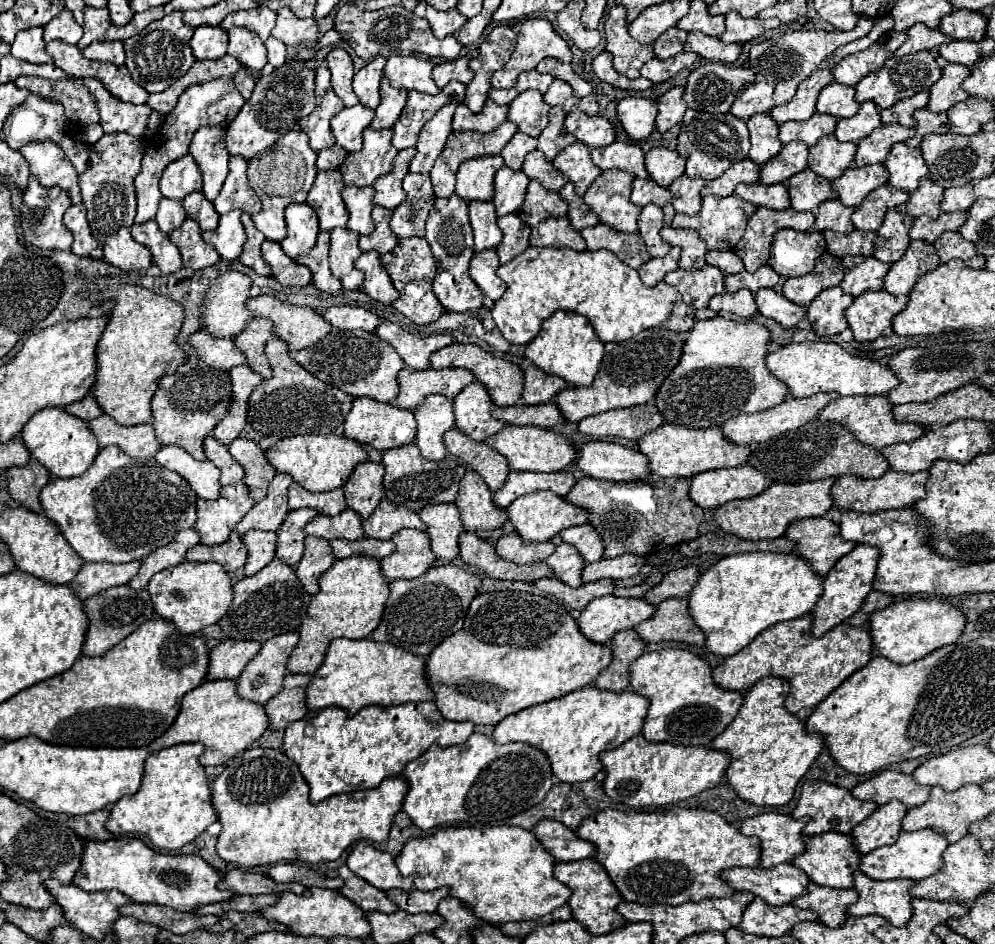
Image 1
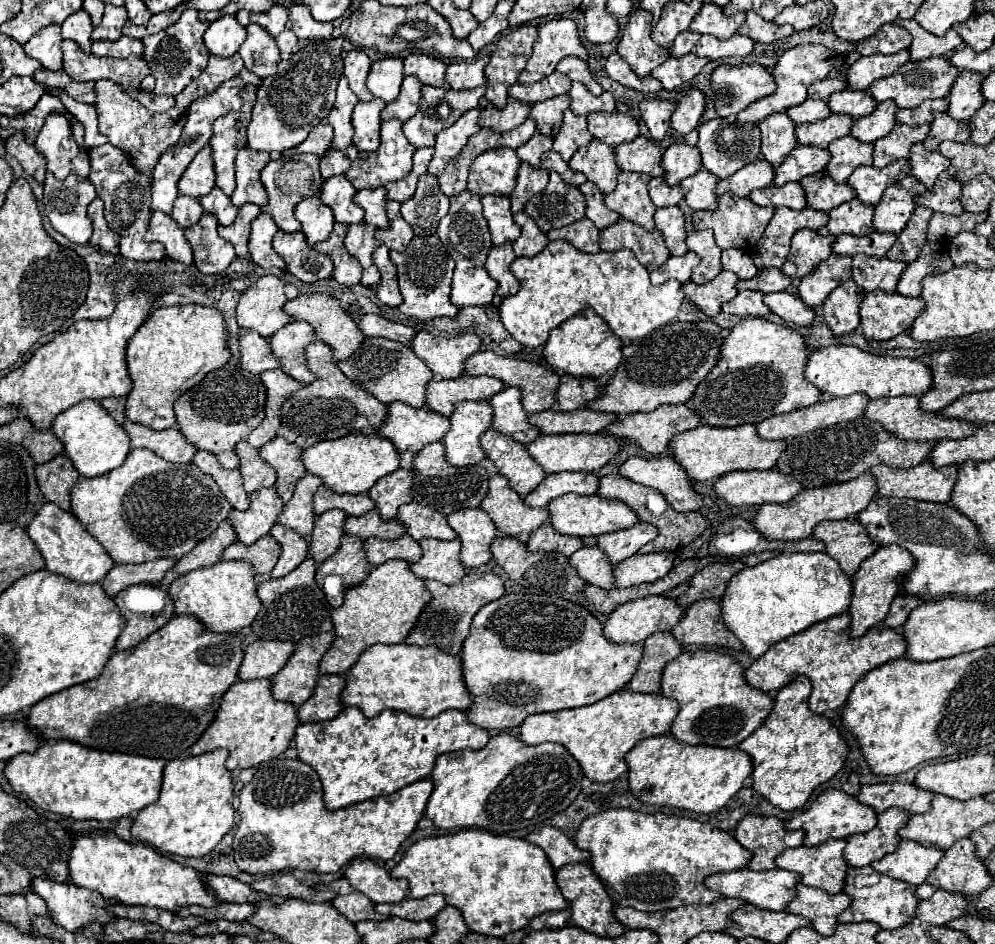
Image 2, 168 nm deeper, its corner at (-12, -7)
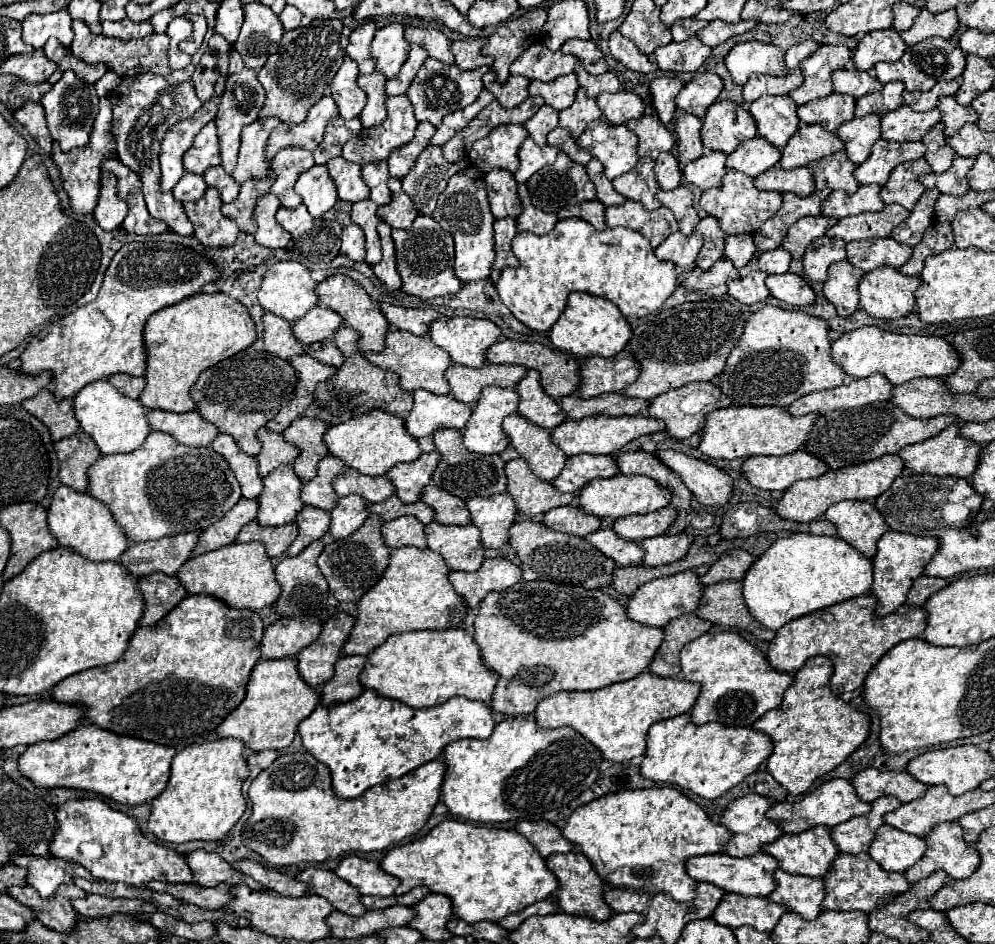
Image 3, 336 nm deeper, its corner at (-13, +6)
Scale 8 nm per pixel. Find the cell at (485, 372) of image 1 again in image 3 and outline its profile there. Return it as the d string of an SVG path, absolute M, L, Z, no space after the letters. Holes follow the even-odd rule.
M499 341L487 351L487 361L489 363L517 363L525 365L527 369L535 369L541 373L541 385L551 397L563 397L571 395L579 389L579 363L573 355L559 351L559 349L549 349L541 343L521 343L521 341Z

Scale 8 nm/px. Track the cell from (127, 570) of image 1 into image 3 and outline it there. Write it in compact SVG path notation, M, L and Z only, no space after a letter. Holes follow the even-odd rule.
M177 533L177 537L163 537L161 541L131 543L119 561L137 577L147 577L157 571L175 575L191 557L197 541L199 533Z

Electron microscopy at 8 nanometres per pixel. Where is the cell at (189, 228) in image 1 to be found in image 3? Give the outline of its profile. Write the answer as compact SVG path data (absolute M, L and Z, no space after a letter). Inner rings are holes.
M209 187L197 201L185 205L185 213L195 227L195 237L207 247L227 247L237 239L237 223L221 213L221 195Z

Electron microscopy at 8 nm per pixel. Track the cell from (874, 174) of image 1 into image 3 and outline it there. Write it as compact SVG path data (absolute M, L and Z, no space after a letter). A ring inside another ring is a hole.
M879 139L873 145L873 151L865 163L861 163L855 171L855 179L859 183L877 183L885 185L891 171L909 159L921 159L925 155L925 145L921 141L905 141L893 143Z

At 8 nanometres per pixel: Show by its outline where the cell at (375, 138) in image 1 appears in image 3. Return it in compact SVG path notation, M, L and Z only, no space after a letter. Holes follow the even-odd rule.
M407 95L387 97L387 119L381 125L377 125L373 129L361 129L361 133L357 133L357 137L351 137L349 143L343 145L343 157L357 165L387 161L389 153L395 147L405 145L415 137L415 127L417 127L417 119L413 113L413 105L407 101Z

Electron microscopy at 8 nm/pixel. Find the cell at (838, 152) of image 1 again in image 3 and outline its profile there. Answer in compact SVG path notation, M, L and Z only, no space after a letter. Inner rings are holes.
M865 115L855 117L837 129L837 135L845 143L845 151L849 161L861 165L869 153L873 143L881 137L881 117L879 115Z

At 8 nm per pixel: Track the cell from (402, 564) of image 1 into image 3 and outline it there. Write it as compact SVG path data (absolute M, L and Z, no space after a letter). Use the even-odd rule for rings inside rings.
M437 521L425 525L427 545L443 555L453 571L477 571L485 561L485 547L475 525L449 527Z

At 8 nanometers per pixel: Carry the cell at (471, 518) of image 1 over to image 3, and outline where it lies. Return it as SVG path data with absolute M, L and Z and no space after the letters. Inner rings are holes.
M521 457L509 461L505 465L505 473L507 491L513 495L519 513L531 519L541 517L555 507L571 505L575 499L575 493L561 493L553 489L553 483L535 477L533 471L529 469L529 463Z

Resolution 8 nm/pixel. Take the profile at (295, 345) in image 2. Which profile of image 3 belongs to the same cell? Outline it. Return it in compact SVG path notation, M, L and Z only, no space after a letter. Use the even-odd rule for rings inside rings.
M317 305L293 325L293 333L303 343L307 355L319 359L325 365L341 367L345 357L333 341L333 333L337 333L341 323L343 317L337 311Z

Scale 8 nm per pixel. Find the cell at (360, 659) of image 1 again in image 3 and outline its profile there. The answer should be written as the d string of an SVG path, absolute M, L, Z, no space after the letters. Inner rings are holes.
M465 629L391 635L377 651L369 653L367 665L361 671L363 687L375 689L381 697L397 699L409 707L433 707L455 695L489 703L497 679L497 673L483 663L471 631Z

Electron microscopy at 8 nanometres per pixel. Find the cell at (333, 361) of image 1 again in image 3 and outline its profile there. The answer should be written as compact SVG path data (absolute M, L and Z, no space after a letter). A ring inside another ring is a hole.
M389 331L387 333L387 347L381 353L365 353L365 357L379 365L381 369L393 369L393 373L399 375L401 387L405 391L417 391L417 389L427 389L431 393L437 395L449 395L449 383L445 379L445 371L451 367L451 357L449 353L445 353L443 349L439 349L437 345L433 345L433 341L425 335L425 337L417 337L409 331Z

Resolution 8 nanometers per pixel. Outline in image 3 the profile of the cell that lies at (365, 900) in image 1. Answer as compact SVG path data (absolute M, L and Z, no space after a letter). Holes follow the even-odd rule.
M309 867L297 875L297 881L307 883L309 885L307 893L325 897L337 911L341 911L345 915L357 917L367 911L359 903L359 891L353 885L349 885L347 881L341 881L339 877L335 877L333 871Z

